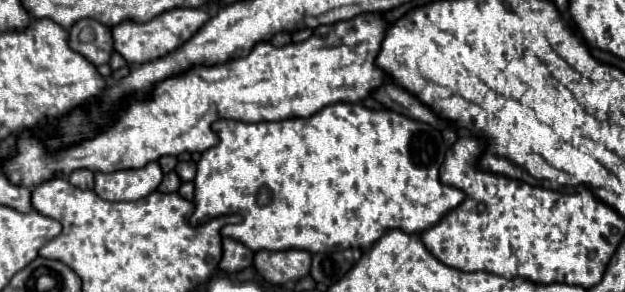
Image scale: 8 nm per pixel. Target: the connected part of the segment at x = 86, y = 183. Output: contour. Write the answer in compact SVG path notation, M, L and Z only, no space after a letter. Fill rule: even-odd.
M79 169L79 171L73 171L69 175L69 183L79 187L79 189L93 189L95 181L93 181L93 173L87 171L87 169Z

